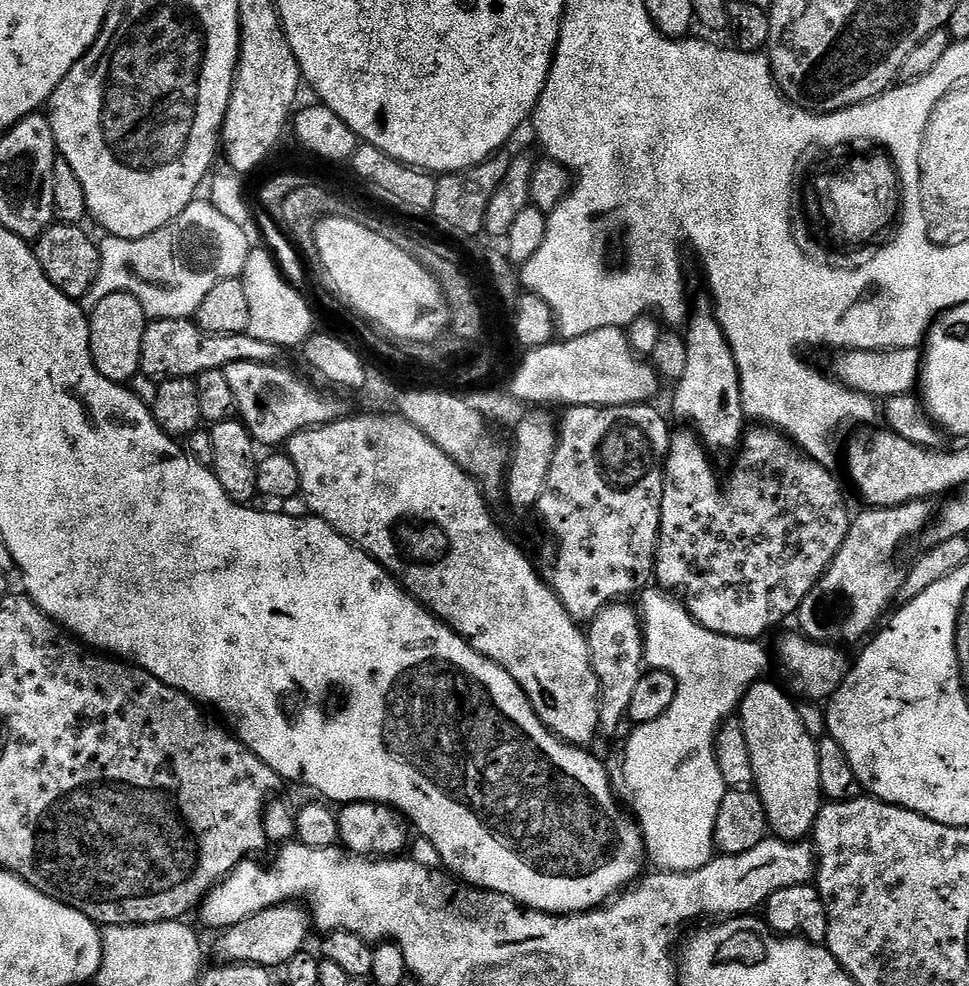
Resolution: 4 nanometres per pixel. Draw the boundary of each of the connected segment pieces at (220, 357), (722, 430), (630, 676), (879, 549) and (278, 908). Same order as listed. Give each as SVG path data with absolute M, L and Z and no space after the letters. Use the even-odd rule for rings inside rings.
M195 319L152 320L142 338L141 373L151 380L187 380L201 376L206 370L222 370L234 362L258 362L259 364L280 364L282 349L277 344L262 342L247 332L233 336L215 336L203 332Z
M711 311L700 312L687 321L686 331L682 339L686 346L686 370L680 380L675 381L676 393L672 396L672 412L680 420L685 420L687 427L695 432L700 443L709 453L728 452L737 449L746 431L746 417L740 398L740 375L734 362L734 354L720 329L715 315Z
M617 602L609 604L602 609L592 621L587 625L586 635L588 638L588 650L590 652L590 662L592 663L593 674L596 676L596 687L598 695L596 705L598 710L599 735L615 737L618 726L625 721L630 706L630 698L634 695L634 686L638 686L641 676L645 675L644 663L644 641L642 639L642 616L639 611L631 608L631 603Z
M911 500L897 508L865 507L864 512L858 513L857 516L855 513L848 526L846 542L842 542L842 550L834 554L834 562L830 562L826 574L822 574L822 578L812 587L810 594L802 598L798 613L799 631L810 640L833 646L856 643L859 645L865 638L871 637L877 631L881 621L885 619L886 613L893 607L892 599L895 596L899 597L904 587L906 572L903 567L900 569L896 565L896 551L907 540L914 539L920 531L921 535L931 525L934 519L934 508L930 505L928 500Z
M292 902L275 904L272 908L238 922L232 928L223 929L219 933L220 941L216 944L216 952L224 962L259 964L262 968L276 970L290 962L294 954L305 951L308 928L310 929L310 916L303 907Z

